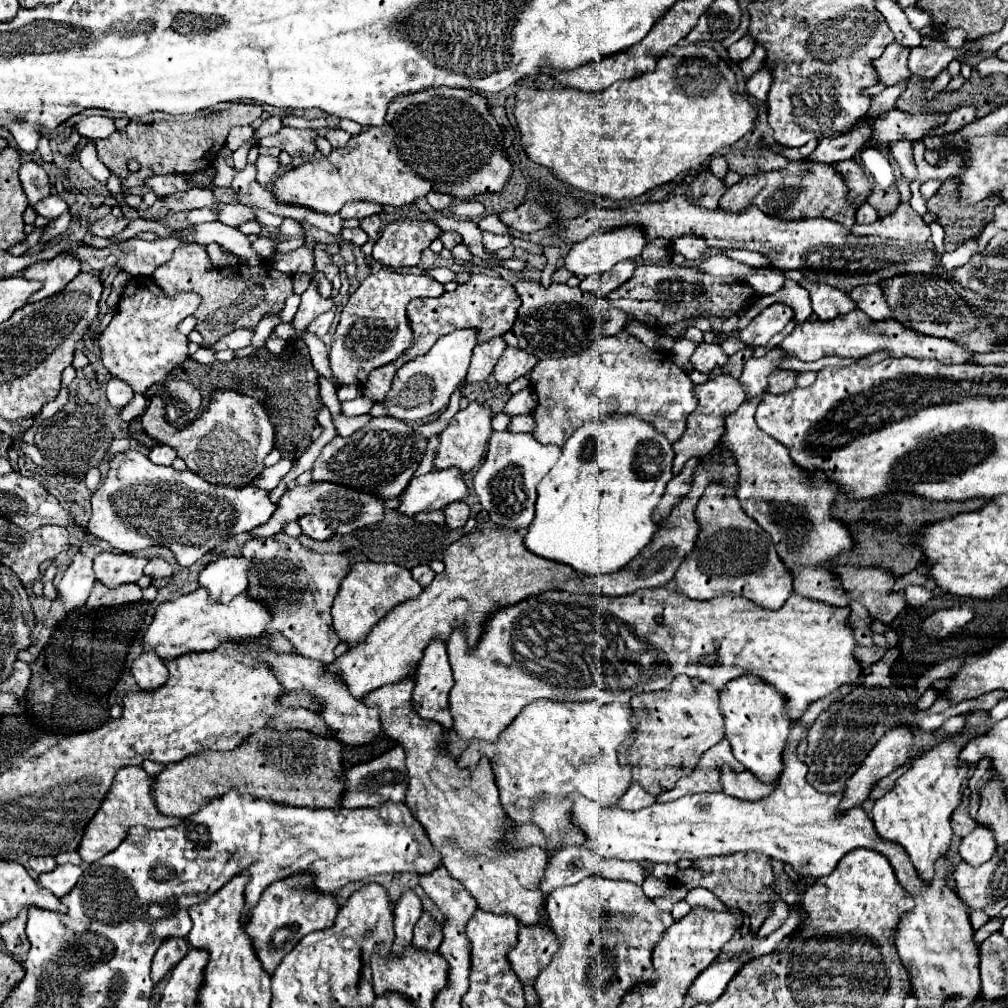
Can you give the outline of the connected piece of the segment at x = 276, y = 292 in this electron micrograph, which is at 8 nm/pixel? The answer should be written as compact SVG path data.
M201 244L179 246L173 252L171 260L161 264L153 272L153 280L159 288L167 292L167 296L175 296L179 292L197 292L201 296L201 304L193 314L197 318L195 330L209 344L217 342L221 336L237 328L255 330L263 316L277 314L283 308L285 298L293 294L291 274L285 278L283 274L267 268L265 276L259 276L257 266L255 268L211 268L205 246Z

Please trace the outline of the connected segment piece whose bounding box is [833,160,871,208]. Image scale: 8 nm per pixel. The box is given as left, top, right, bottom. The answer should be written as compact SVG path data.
M843 160L839 164L833 164L835 172L839 172L849 188L847 192L847 200L853 208L859 208L861 204L867 202L869 194L871 194L871 182L865 176L863 168L855 162L855 160Z

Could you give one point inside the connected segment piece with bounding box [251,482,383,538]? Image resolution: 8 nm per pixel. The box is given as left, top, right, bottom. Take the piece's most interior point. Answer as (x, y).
(346, 512)

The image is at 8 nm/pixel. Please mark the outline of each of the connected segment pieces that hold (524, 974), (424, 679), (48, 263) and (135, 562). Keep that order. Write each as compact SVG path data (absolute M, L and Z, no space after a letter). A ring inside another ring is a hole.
M519 922L517 938L519 940L507 958L521 982L535 982L537 974L551 962L551 956L559 944L551 930L539 922L535 926L525 926Z
M433 640L415 674L415 688L413 688L413 710L445 728L453 726L453 718L449 714L449 692L453 688L453 674L451 664L447 658L445 644L441 640Z
M67 252L65 254L57 254L51 260L43 260L43 262L37 262L33 266L25 268L23 276L27 280L39 280L39 282L43 282L43 288L31 296L31 302L43 300L43 298L59 292L79 272L81 272L81 262L75 260L75 256L69 256Z
M101 552L95 556L95 580L105 584L107 588L117 588L121 584L137 582L143 576L147 560L131 554L113 554Z

